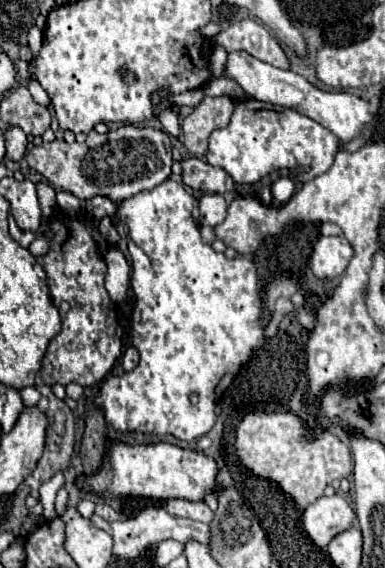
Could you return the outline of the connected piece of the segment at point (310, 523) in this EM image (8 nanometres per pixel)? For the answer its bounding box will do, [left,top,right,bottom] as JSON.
[302,496,356,550]

